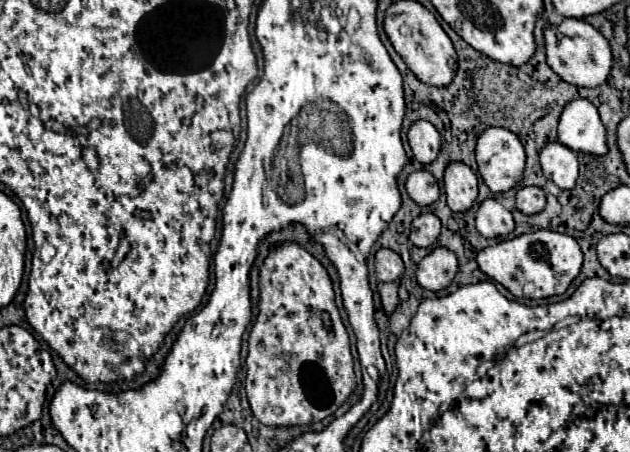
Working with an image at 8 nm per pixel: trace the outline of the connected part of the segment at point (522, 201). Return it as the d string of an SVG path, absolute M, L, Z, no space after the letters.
M523 187L517 191L517 209L525 215L535 215L545 209L545 193L539 187Z

